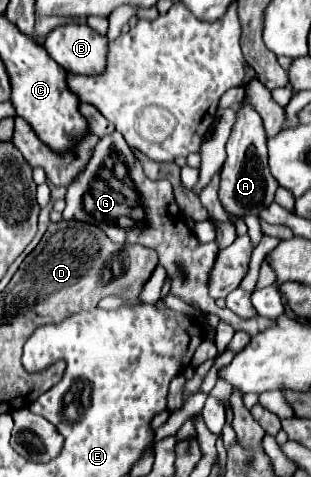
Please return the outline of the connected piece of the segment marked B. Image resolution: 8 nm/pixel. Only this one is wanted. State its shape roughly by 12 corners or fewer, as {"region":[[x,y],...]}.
{"region":[[57,26],[43,46],[67,72],[101,74],[107,36]]}

